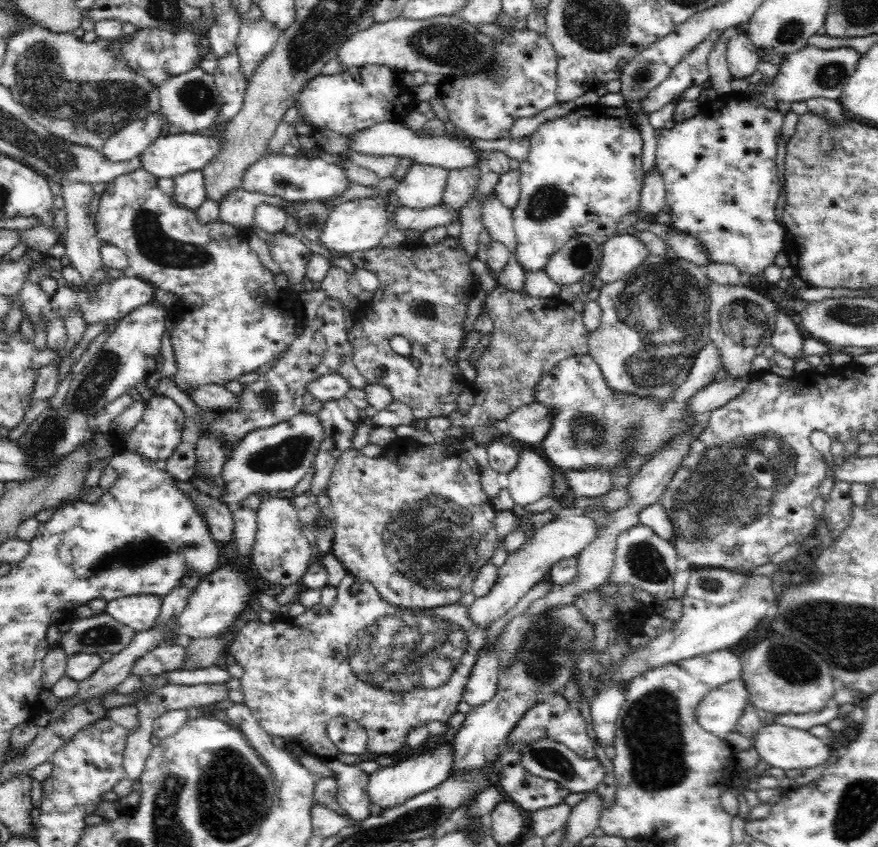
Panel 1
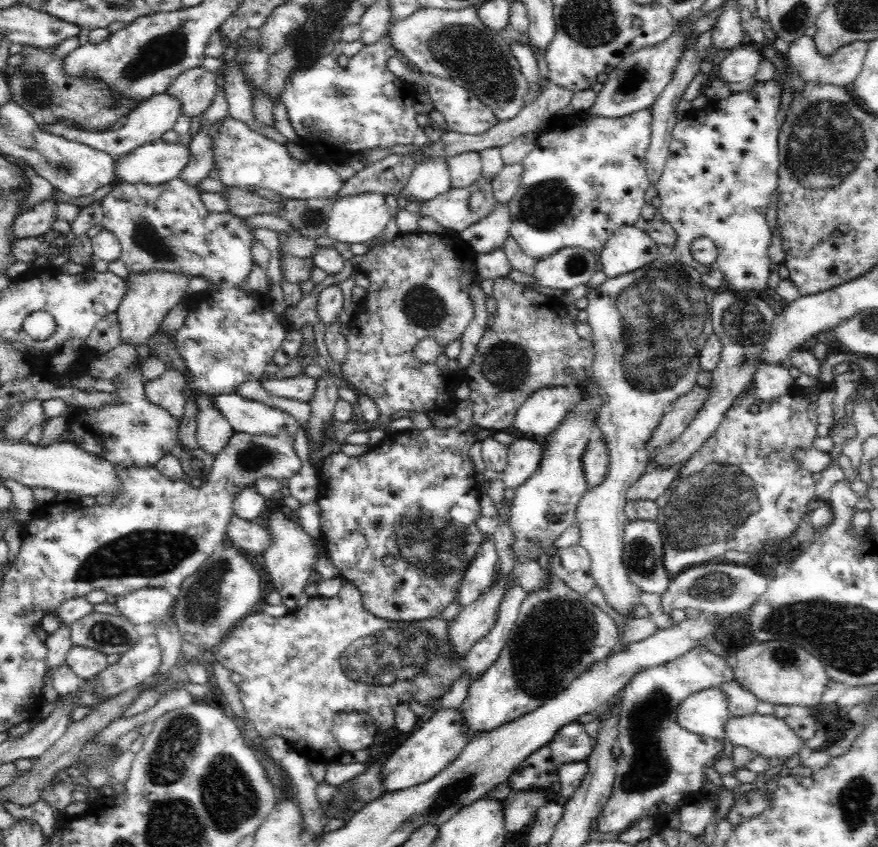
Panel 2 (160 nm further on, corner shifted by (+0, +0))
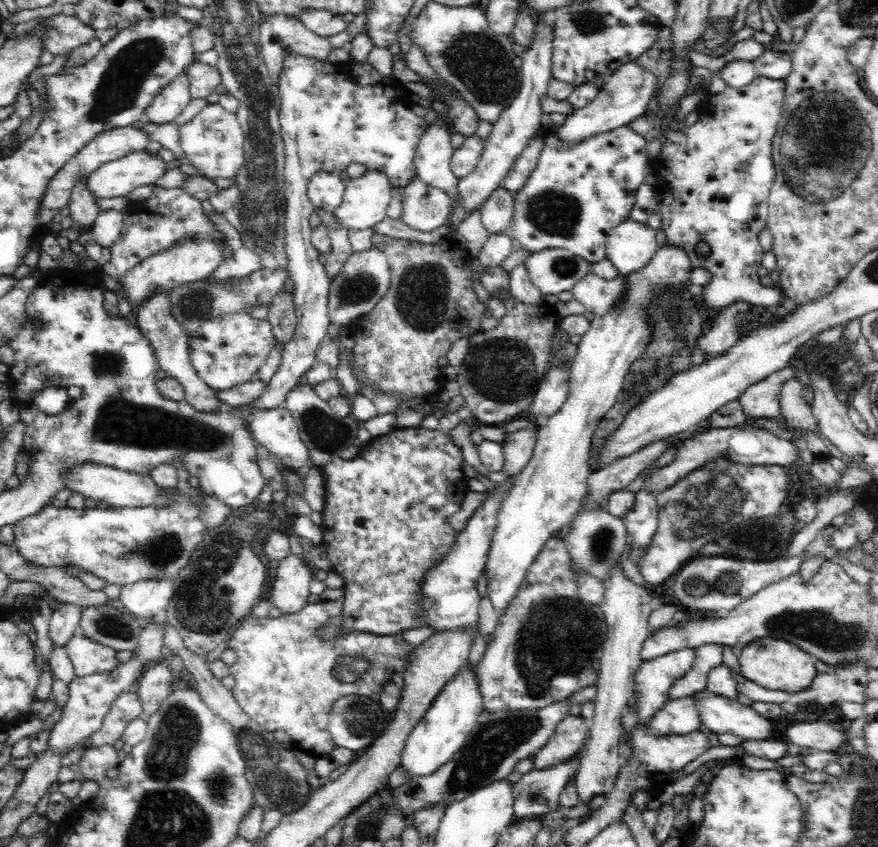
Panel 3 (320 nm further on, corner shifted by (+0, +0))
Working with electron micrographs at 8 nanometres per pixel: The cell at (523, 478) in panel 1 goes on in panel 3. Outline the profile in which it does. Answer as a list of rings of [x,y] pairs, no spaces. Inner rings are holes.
[[[536,428],[520,429],[506,434],[501,442],[505,456],[503,472],[506,476],[517,475],[528,464],[536,441]]]

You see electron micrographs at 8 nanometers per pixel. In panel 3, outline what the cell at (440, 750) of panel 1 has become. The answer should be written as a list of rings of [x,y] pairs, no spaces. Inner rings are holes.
[[[467,661],[467,664],[444,684],[444,688],[440,688],[426,715],[406,739],[401,764],[416,777],[428,776],[446,764],[463,747],[473,725],[486,711],[476,669],[477,667],[472,667]]]

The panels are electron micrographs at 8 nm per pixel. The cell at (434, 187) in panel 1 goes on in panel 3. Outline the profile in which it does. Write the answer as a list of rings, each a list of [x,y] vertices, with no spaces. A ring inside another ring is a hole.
[[[436,122],[429,124],[425,134],[419,139],[414,158],[416,177],[426,185],[449,194],[456,193],[459,182],[450,167],[455,152],[451,146],[452,132],[451,127],[443,128]]]

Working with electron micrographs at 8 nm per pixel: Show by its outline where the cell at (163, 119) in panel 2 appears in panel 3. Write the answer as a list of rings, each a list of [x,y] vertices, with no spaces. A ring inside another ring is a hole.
[[[192,60],[172,82],[166,85],[160,95],[156,96],[152,104],[148,106],[144,117],[157,125],[172,122],[191,101],[190,79],[187,68],[194,63]]]

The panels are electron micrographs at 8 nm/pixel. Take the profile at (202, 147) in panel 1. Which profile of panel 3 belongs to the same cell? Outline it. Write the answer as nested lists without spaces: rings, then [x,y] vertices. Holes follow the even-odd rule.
[[[146,150],[132,152],[132,154],[118,158],[118,160],[106,162],[97,170],[94,170],[86,180],[88,193],[94,195],[96,204],[102,199],[127,196],[134,189],[140,186],[152,185],[157,179],[160,179],[165,174],[164,167],[164,162],[161,162],[158,158],[153,158]]]

